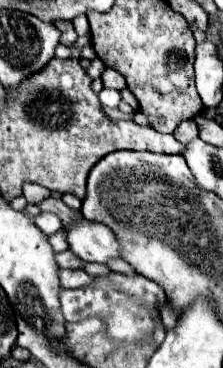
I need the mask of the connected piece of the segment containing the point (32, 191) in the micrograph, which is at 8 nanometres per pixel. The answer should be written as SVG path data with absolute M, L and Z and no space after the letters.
M26 183L22 191L24 191L24 197L28 203L40 203L42 199L46 199L50 195L50 191L46 187L40 187L36 183Z

